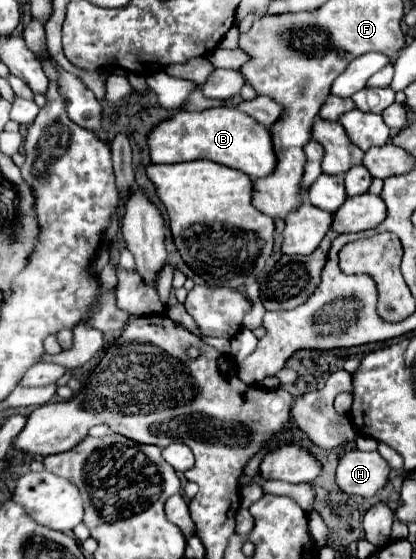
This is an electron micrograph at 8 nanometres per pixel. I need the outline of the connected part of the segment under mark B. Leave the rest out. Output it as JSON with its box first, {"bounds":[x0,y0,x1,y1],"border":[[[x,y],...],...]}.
{"bounds":[146,107,276,179],"border":[[[234,107],[178,111],[170,119],[164,119],[156,127],[152,127],[152,131],[146,135],[146,145],[152,163],[182,163],[208,159],[238,169],[252,179],[270,175],[276,165],[268,129]]]}

